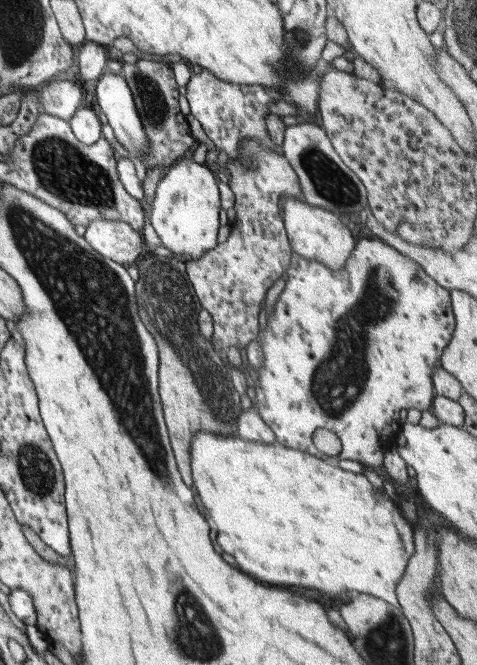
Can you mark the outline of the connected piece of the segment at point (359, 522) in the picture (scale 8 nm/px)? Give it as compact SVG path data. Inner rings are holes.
M199 430L193 436L190 448L190 464L192 467L192 478L194 478L194 488L198 498L202 500L204 508L208 510L208 516L212 516L212 520L218 524L218 544L220 548L236 558L236 566L242 572L254 576L260 582L268 582L268 584L284 584L284 586L302 586L302 588L312 588L312 590L320 590L326 594L334 594L338 596L338 592L353 592L355 594L369 594L389 602L391 605L399 606L397 601L396 587L401 582L410 558L415 553L415 544L413 531L415 525L404 518L403 512L395 501L389 499L384 493L368 481L368 478L362 474L354 474L345 471L340 467L334 467L327 464L320 457L288 448L278 442L264 444L263 442L250 442L244 440L236 434L212 434L207 430Z

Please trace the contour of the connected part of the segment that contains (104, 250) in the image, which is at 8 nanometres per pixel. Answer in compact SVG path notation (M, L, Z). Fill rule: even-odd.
M94 220L86 226L84 238L102 256L129 266L142 254L143 236L123 221Z

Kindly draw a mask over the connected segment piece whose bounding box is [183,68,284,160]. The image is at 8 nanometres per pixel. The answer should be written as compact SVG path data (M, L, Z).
M203 68L200 74L193 73L183 92L189 102L192 116L198 119L216 148L228 155L228 160L234 160L238 156L242 139L256 139L266 148L283 153L282 146L272 143L266 126L269 104L284 96L279 88L224 82Z

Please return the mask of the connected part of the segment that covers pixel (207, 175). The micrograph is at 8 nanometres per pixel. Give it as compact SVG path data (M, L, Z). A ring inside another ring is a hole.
M190 155L166 168L156 188L152 203L150 224L163 246L187 259L198 260L204 253L216 248L220 228L219 176L212 174L205 164L198 164Z

